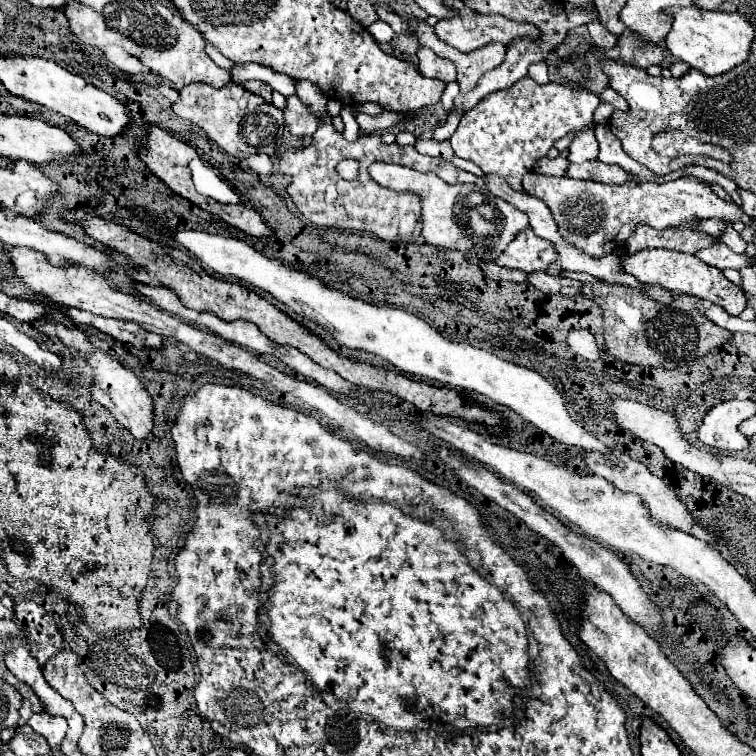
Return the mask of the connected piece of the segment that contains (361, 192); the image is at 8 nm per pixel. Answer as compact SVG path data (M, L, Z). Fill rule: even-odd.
M324 118L324 124L320 126L320 130L316 130L312 138L314 140L310 146L294 152L288 150L278 158L280 172L292 176L292 184L286 190L306 220L310 220L316 226L370 232L390 242L412 242L420 236L420 196L412 192L396 192L382 188L368 174L368 166L374 160L380 160L382 140L378 136L360 136L356 142L348 142L342 134L334 130L330 118ZM346 158L360 160L360 174L352 182L342 180L336 172L336 164Z

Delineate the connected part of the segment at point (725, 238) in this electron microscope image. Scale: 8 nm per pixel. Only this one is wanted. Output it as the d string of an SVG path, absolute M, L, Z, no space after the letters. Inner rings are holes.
M732 222L726 224L726 230L724 230L724 234L722 234L720 240L722 240L726 246L738 250L738 232L734 230L734 224L732 224Z

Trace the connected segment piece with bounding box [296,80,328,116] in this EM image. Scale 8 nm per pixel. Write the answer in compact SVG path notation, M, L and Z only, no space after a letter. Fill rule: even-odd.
M300 80L300 82L296 84L296 94L300 96L300 100L302 100L304 104L310 106L310 110L314 110L314 114L322 116L322 112L326 112L326 102L328 102L328 98L326 98L324 92L322 92L318 86L314 86L312 82Z

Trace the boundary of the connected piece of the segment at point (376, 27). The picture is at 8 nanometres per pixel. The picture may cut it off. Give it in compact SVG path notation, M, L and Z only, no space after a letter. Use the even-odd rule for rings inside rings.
M376 20L374 24L370 24L370 26L368 26L368 32L370 32L372 36L376 36L378 42L390 42L392 36L394 36L394 30L390 28L390 24L386 24L386 22L382 22L382 20Z

